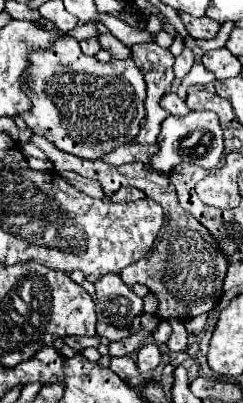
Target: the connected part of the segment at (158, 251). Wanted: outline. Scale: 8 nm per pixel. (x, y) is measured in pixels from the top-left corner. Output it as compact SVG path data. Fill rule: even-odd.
M35 133L31 135L29 143L43 149L43 153L55 163L55 171L57 169L59 169L59 173L75 171L83 177L101 181L105 195L113 195L115 187L121 187L121 185L137 185L141 191L145 191L145 195L149 199L157 201L163 207L165 223L155 239L155 245L151 247L151 253L147 253L147 257L135 261L133 265L129 265L121 271L121 279L127 285L143 283L149 287L149 291L153 291L159 297L159 311L157 311L159 319L169 319L169 317L191 319L201 313L209 313L217 305L219 295L221 295L221 285L223 285L223 279L227 273L227 259L221 255L221 251L219 251L215 239L209 235L209 231L195 217L191 217L191 213L183 211L169 177L155 173L155 171L147 169L147 165L139 165L139 163L111 167L105 161L79 159L75 155L59 151L53 143L49 143L45 137L35 135Z

